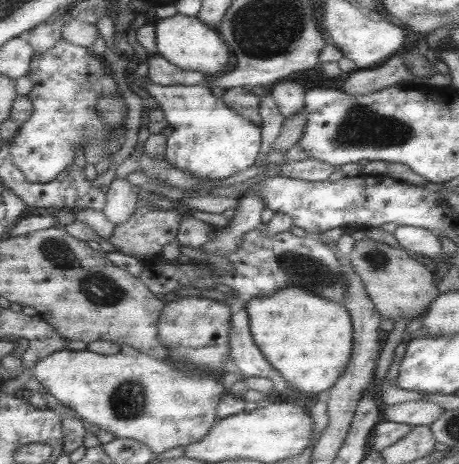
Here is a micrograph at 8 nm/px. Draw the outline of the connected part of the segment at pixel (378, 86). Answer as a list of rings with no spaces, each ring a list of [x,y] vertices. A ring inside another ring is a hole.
[[[404,54],[392,56],[383,65],[373,69],[358,69],[350,74],[340,88],[348,96],[362,96],[383,90],[388,86],[401,85],[406,81],[413,82],[411,74],[404,64]]]

